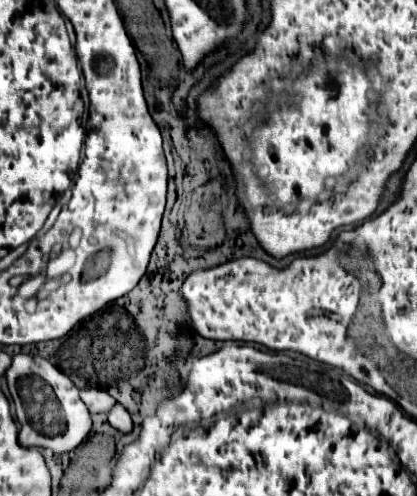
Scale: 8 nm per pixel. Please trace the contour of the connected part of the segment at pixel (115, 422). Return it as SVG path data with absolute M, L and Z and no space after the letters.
M117 404L117 406L107 414L107 420L109 420L109 424L111 424L113 428L117 428L117 430L123 432L123 434L127 434L127 432L133 430L133 420L131 420L129 412L127 412L121 404Z

